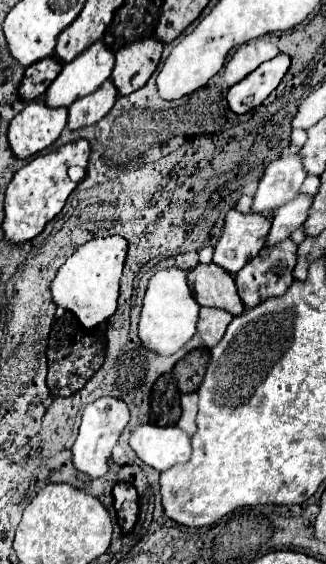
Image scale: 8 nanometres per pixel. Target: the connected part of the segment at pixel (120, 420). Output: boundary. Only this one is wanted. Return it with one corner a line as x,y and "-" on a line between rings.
100,397
94,403
90,403
82,413
78,437
72,445
72,465
90,477
102,477
108,471
110,451
116,445
116,441
118,441
122,429
126,427
128,419
130,419
130,411
128,411
126,403
120,399

